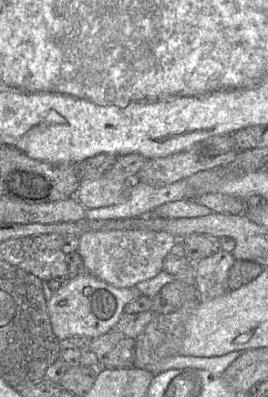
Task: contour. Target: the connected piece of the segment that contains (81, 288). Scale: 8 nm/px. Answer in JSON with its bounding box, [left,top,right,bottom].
[48,273,142,340]

